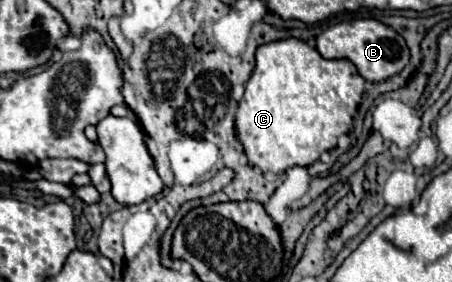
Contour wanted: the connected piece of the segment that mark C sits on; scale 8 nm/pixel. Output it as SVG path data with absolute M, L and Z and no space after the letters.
M288 37L272 43L264 43L256 49L256 67L246 83L246 91L236 111L236 129L244 145L248 161L264 173L284 173L294 165L312 165L324 151L336 147L340 135L352 129L352 119L362 101L364 77L356 65L348 59L324 59L308 43Z

